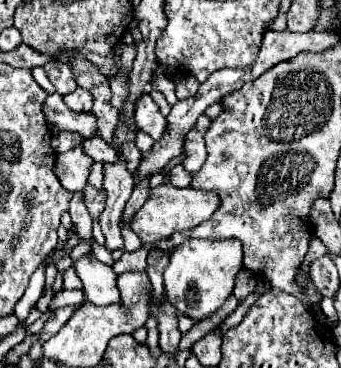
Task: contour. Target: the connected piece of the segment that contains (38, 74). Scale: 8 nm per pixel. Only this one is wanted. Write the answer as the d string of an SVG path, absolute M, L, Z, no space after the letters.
M33 67L31 73L33 73L33 79L35 79L35 81L37 81L37 83L47 91L47 93L53 93L53 85L51 85L51 81L47 79L43 67Z

